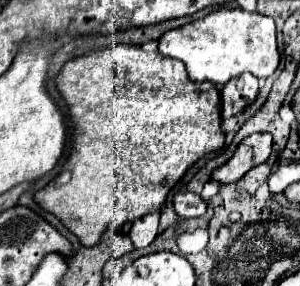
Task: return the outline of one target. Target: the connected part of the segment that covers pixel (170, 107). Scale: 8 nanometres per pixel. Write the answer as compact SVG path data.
M134 44L96 50L66 62L56 76L56 86L70 108L76 140L62 174L44 190L38 190L34 200L44 210L58 216L84 246L98 244L112 222L122 228L126 222L160 212L168 192L184 174L200 158L224 146L218 88L210 82L192 82L182 62L166 58L160 52L144 52Z

